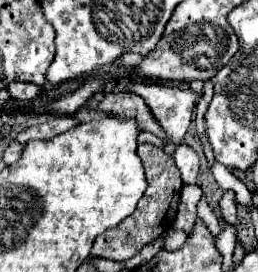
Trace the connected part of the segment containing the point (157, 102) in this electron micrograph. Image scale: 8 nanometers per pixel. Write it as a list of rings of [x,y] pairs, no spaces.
[[[134,85],[134,93],[148,103],[152,115],[166,131],[170,143],[164,145],[164,151],[172,155],[190,127],[192,109],[196,107],[200,93],[192,89],[176,89],[164,85]]]

